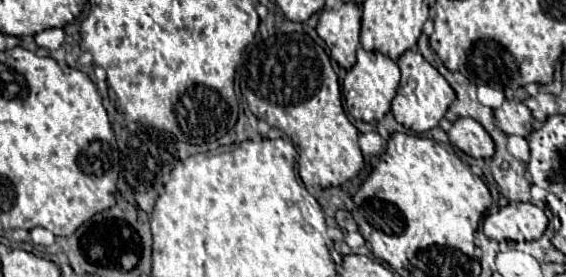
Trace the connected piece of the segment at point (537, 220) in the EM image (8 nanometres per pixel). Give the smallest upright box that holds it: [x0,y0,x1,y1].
[483,202,547,240]

